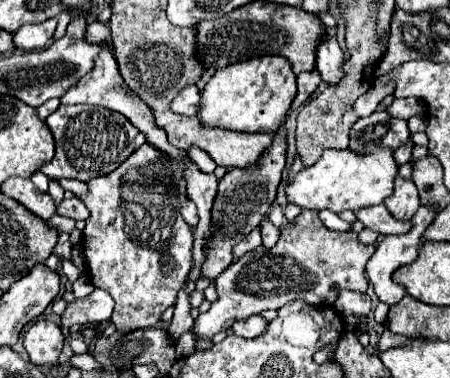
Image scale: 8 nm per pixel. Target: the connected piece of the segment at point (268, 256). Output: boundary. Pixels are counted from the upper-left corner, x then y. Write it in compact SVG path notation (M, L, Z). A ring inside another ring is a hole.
M304 210L294 222L282 228L274 248L258 246L254 252L246 252L242 260L236 260L214 280L218 300L212 302L206 314L196 318L192 332L198 342L212 344L212 338L218 332L226 332L236 320L260 314L262 310L278 310L290 300L300 298L314 306L332 306L340 290L366 292L368 280L364 266L374 250L376 246L372 244L360 244L358 234L330 230L316 212Z

